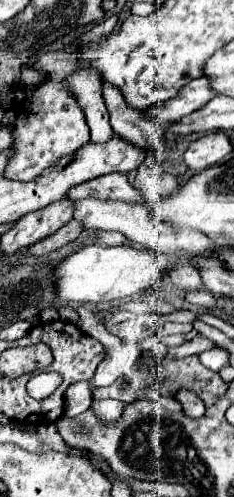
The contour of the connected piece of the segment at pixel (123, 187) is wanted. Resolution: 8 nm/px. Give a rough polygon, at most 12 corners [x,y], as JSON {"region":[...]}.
{"region":[[126,174],[72,186],[68,198],[144,202]]}

